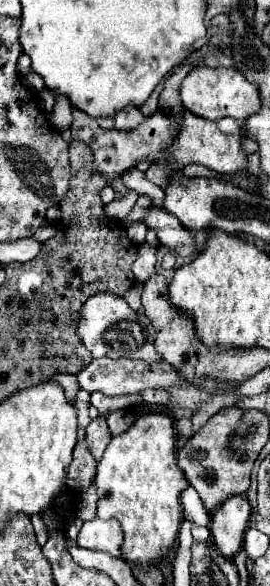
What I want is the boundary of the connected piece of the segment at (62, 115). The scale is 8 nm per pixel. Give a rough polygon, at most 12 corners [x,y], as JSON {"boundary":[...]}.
{"boundary":[[57,97],[51,125],[57,131],[69,129],[71,105]]}

